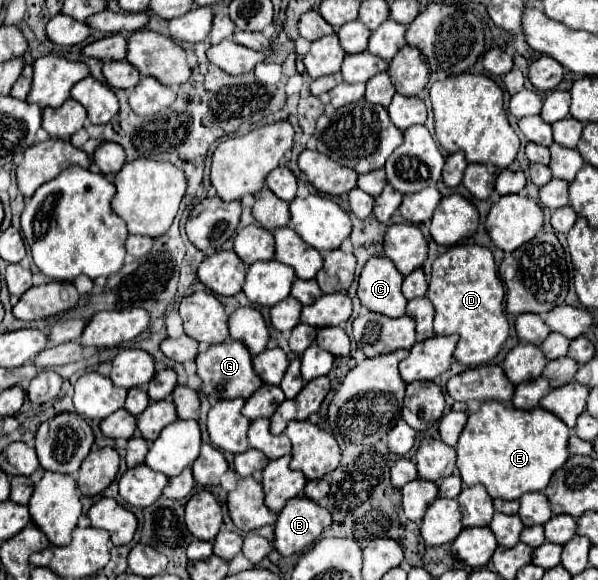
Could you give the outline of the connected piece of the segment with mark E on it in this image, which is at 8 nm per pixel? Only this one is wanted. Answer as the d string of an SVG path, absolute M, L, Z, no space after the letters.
M487 400L475 414L469 416L457 450L457 470L467 486L477 482L487 488L491 498L517 500L525 492L543 490L553 472L567 462L569 428L553 412L537 406L533 410L519 410L497 400Z

